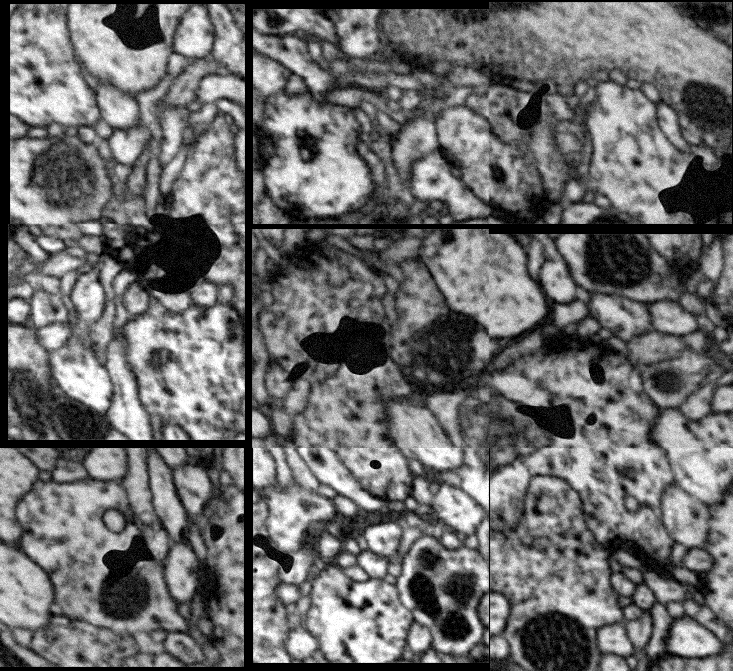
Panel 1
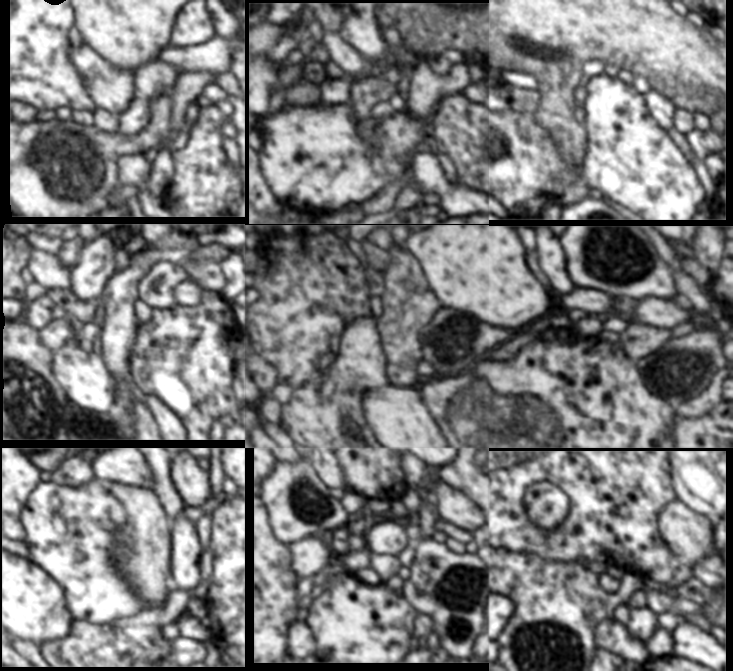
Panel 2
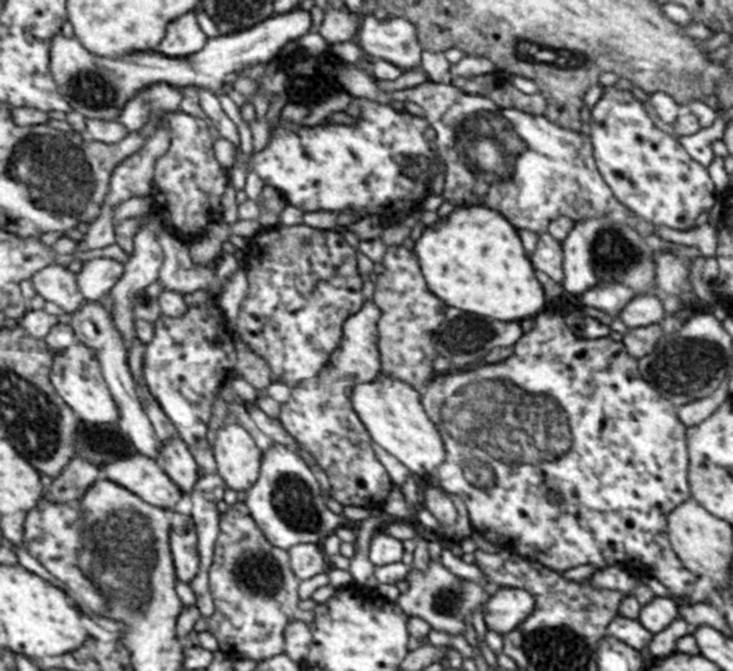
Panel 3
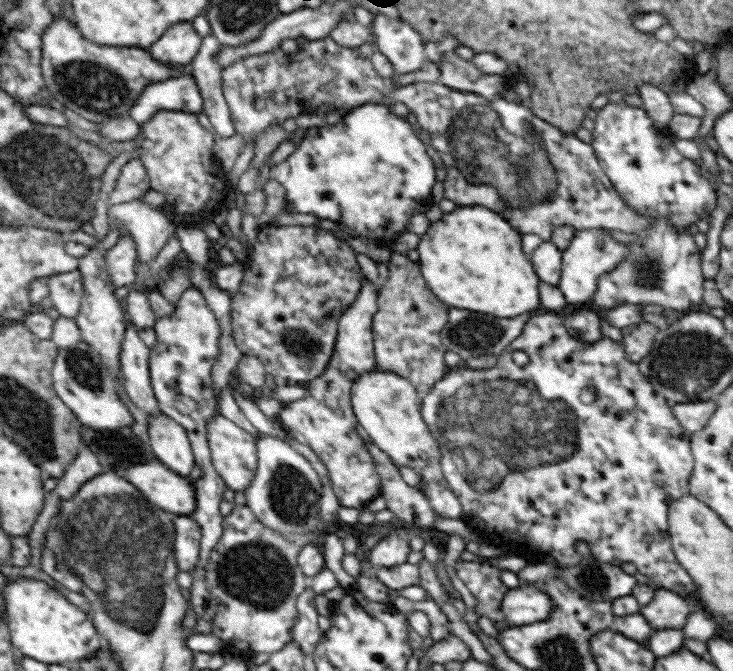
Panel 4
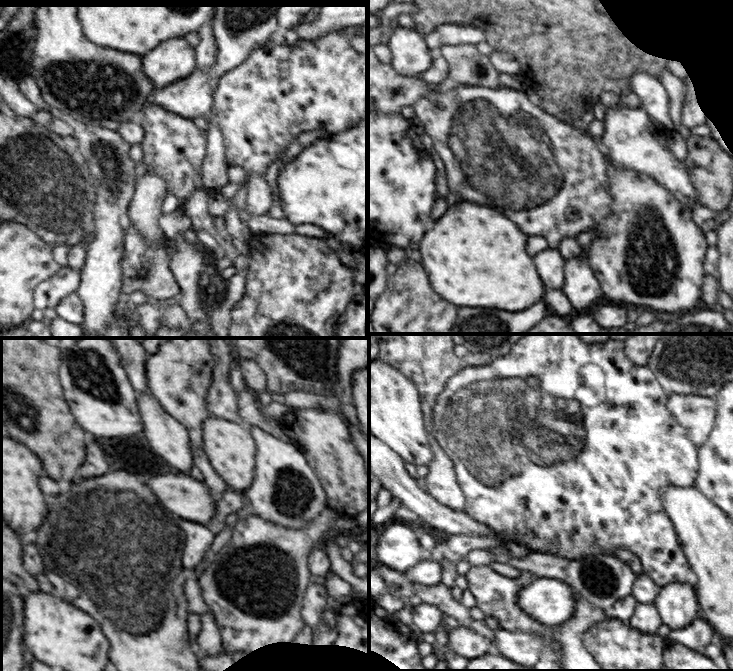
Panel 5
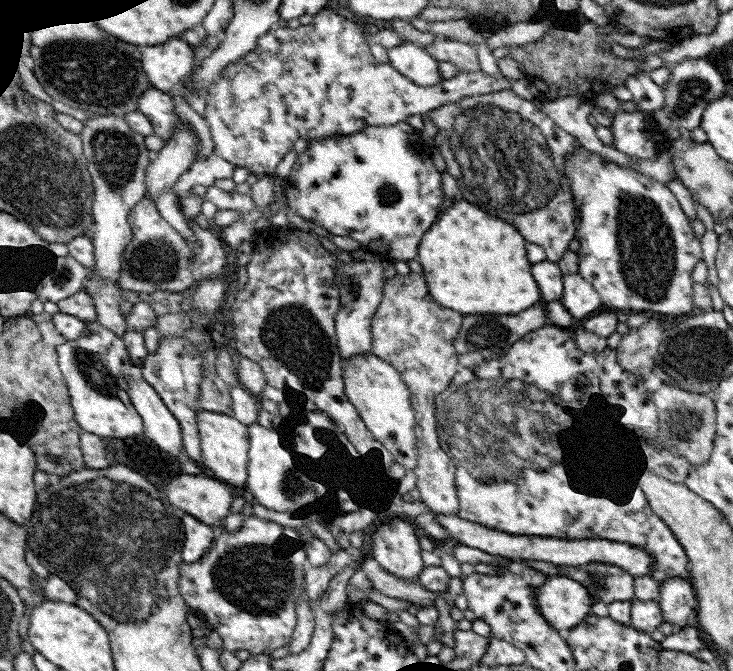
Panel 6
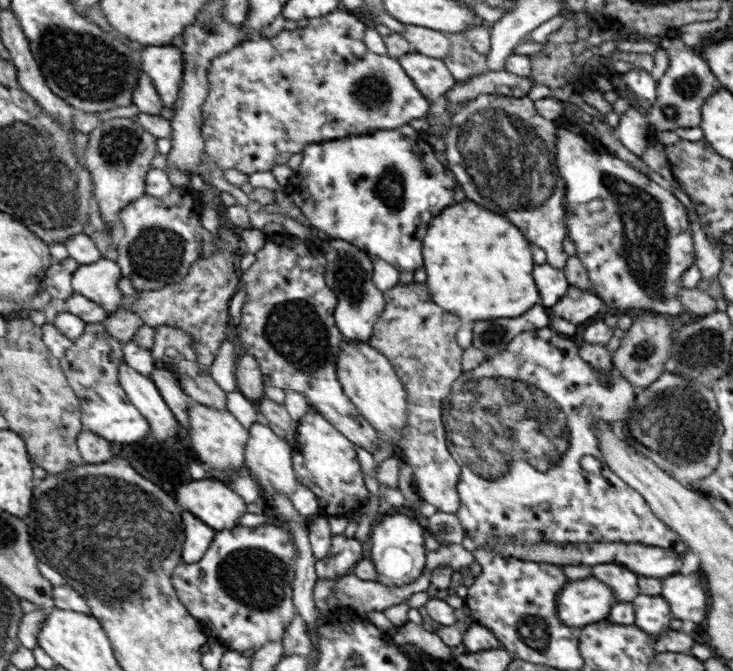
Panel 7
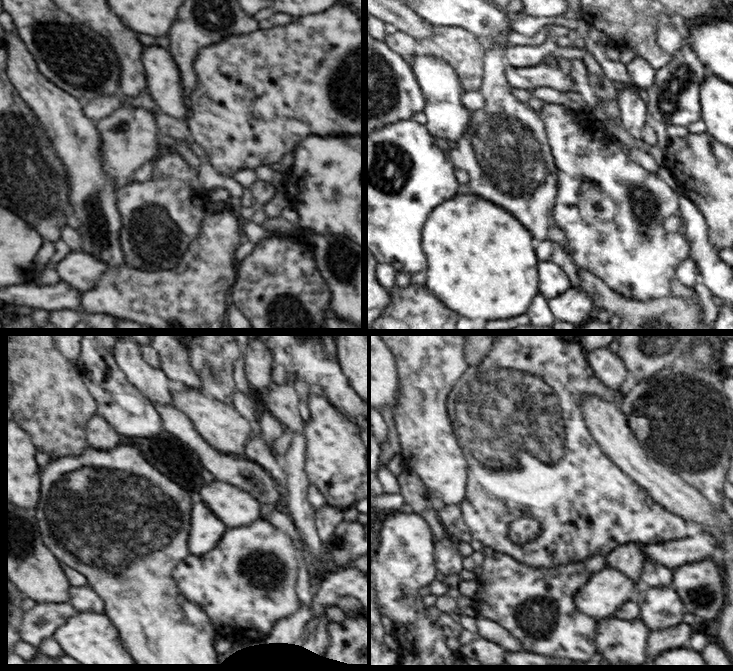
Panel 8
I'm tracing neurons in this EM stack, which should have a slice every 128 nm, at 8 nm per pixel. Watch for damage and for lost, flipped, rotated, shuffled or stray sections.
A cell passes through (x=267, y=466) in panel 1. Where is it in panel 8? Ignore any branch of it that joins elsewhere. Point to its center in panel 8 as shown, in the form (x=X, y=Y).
(x=224, y=426)

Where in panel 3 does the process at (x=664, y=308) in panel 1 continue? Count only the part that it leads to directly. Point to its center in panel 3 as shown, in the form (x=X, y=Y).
(x=643, y=311)

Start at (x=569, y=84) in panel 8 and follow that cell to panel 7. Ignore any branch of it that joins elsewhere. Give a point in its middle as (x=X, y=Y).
(x=504, y=84)

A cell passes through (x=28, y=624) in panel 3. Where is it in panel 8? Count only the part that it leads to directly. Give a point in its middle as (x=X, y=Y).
(x=92, y=638)

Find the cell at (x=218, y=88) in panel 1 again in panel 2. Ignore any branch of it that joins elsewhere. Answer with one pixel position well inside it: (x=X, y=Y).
(x=190, y=85)

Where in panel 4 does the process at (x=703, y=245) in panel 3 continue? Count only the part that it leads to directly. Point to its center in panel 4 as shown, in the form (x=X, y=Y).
(x=496, y=155)

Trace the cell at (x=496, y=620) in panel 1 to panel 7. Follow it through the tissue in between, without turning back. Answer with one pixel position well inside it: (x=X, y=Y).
(x=583, y=602)

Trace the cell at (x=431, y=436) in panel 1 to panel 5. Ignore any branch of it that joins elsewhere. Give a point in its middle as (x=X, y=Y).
(x=390, y=407)

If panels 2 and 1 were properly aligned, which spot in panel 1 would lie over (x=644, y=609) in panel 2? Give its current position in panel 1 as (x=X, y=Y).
(x=652, y=606)

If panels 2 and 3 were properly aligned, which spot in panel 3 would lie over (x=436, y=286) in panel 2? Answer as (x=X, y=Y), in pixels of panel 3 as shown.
(x=436, y=285)

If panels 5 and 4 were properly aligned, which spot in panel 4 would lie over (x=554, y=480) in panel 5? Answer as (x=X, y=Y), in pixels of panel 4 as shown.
(x=550, y=482)

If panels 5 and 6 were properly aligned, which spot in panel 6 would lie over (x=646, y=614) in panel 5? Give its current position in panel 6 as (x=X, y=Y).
(x=642, y=616)

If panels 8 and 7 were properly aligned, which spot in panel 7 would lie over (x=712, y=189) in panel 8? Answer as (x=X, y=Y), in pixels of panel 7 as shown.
(x=711, y=196)

